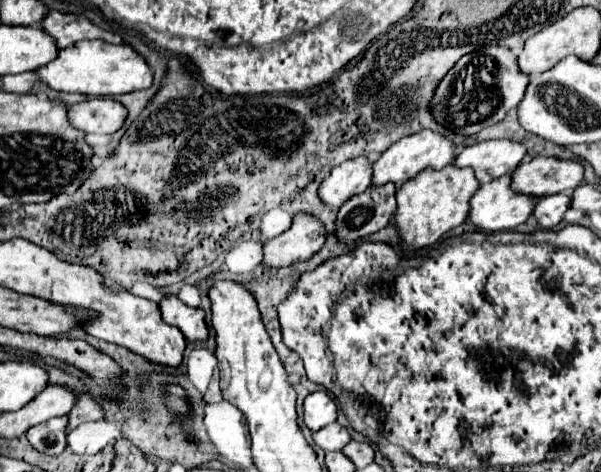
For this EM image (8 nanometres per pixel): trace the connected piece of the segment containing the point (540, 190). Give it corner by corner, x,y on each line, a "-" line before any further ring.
533,158
523,162
513,174
513,188
517,192
543,198
565,190
575,190
583,182
583,164
559,158

